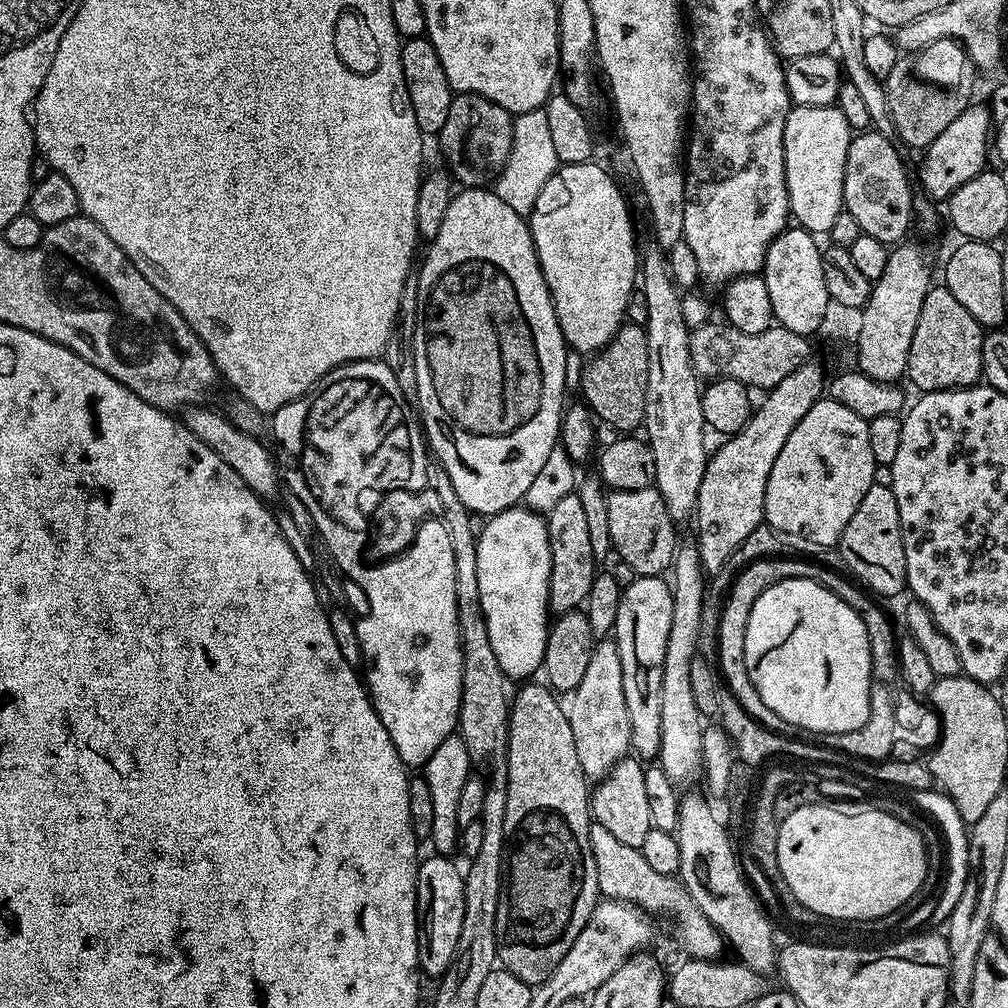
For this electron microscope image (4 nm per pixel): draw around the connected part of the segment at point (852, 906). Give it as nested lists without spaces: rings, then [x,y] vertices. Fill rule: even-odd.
[[[813,802],[795,810],[788,818],[778,824],[776,829],[776,857],[778,866],[782,870],[782,878],[786,878],[786,886],[792,891],[792,899],[797,900],[802,906],[806,906],[812,912],[818,913],[821,918],[829,920],[877,920],[880,916],[890,914],[902,902],[906,902],[922,886],[924,876],[929,870],[928,850],[924,843],[924,837],[916,829],[899,821],[888,813],[877,810],[870,812],[843,812],[840,808],[831,808],[823,802]]]

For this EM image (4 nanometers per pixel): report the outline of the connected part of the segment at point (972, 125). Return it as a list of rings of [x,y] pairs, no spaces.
[[[969,103],[968,107],[962,110],[962,114],[958,114],[958,118],[954,118],[954,122],[950,122],[950,126],[946,126],[946,130],[942,130],[942,134],[938,134],[938,138],[934,138],[934,142],[929,148],[923,149],[922,156],[924,161],[920,164],[920,184],[923,195],[931,198],[936,202],[947,201],[950,194],[954,194],[954,190],[958,190],[958,186],[962,186],[962,182],[970,182],[970,178],[974,178],[979,172],[985,171],[984,164],[990,160],[990,129],[992,127],[992,114],[987,103],[976,104]]]

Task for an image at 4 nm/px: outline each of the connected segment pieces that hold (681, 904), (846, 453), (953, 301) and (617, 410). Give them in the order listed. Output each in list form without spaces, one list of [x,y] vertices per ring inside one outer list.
[[[593,823],[589,827],[588,837],[590,850],[594,854],[594,866],[598,866],[598,886],[601,897],[635,904],[637,908],[642,908],[649,914],[669,912],[673,922],[676,923],[676,936],[680,939],[681,946],[688,951],[689,957],[707,960],[719,957],[723,953],[720,951],[725,951],[724,937],[709,922],[706,914],[698,910],[698,906],[676,876],[658,874],[658,870],[653,870],[646,863],[646,858],[642,858],[638,848],[626,846],[626,842],[618,842],[618,838],[614,838],[614,834],[606,830],[606,826]]]
[[[821,398],[812,407],[810,414],[798,422],[794,434],[786,438],[786,446],[782,446],[774,461],[774,470],[770,470],[764,499],[766,523],[789,541],[797,540],[808,548],[835,549],[842,538],[842,530],[846,530],[846,522],[854,518],[854,510],[858,510],[866,490],[870,490],[876,465],[874,453],[870,451],[868,421],[854,414],[850,406],[842,406],[842,402]]]
[[[929,288],[922,302],[922,314],[918,314],[918,326],[914,326],[914,342],[910,342],[907,379],[912,379],[921,393],[972,387],[982,376],[984,333],[974,314],[948,288]]]
[[[625,322],[614,334],[614,338],[599,352],[591,357],[592,360],[584,368],[580,376],[580,388],[584,391],[583,403],[587,404],[593,417],[597,421],[605,420],[612,428],[617,428],[617,433],[632,434],[644,423],[644,403],[646,402],[646,382],[648,381],[648,367],[650,354],[646,346],[646,334],[638,323]]]

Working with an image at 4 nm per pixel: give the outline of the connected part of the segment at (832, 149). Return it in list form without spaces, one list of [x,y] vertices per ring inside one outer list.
[[[838,106],[793,107],[784,127],[784,165],[788,211],[799,227],[813,234],[831,233],[834,218],[844,211],[844,171],[853,130]]]

